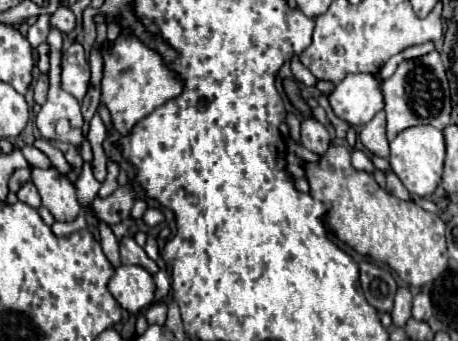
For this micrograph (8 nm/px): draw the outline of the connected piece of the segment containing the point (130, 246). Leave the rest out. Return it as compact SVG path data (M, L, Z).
M122 238L120 240L120 256L122 256L122 264L138 264L142 268L146 268L150 274L158 272L158 266L154 260L148 258L148 254L144 252L144 248L140 248L134 238Z

